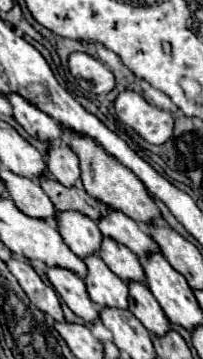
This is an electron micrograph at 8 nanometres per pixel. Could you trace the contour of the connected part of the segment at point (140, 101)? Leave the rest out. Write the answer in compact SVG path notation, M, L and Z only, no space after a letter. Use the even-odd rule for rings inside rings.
M122 91L114 107L120 121L132 127L148 143L162 145L172 137L174 131L172 113L158 109L156 105L150 105L142 95L134 91Z

